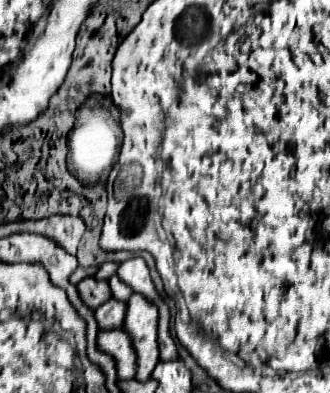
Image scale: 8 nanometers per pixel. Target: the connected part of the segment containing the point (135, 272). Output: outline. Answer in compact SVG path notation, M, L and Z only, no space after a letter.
M134 257L134 259L124 261L118 269L118 277L120 277L120 281L128 283L136 293L146 295L160 309L160 325L158 325L160 331L158 333L162 333L162 331L170 333L170 311L168 311L164 297L154 287L154 281L150 277L150 269L148 269L146 261L142 257Z

